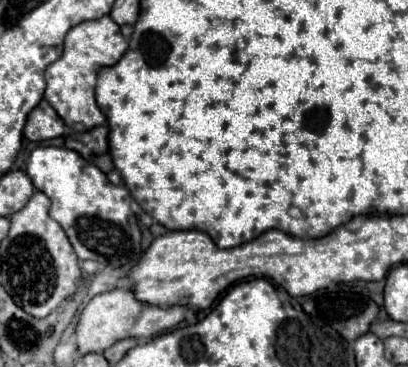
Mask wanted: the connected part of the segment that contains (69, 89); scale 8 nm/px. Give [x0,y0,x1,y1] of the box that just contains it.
[45,16,127,132]

